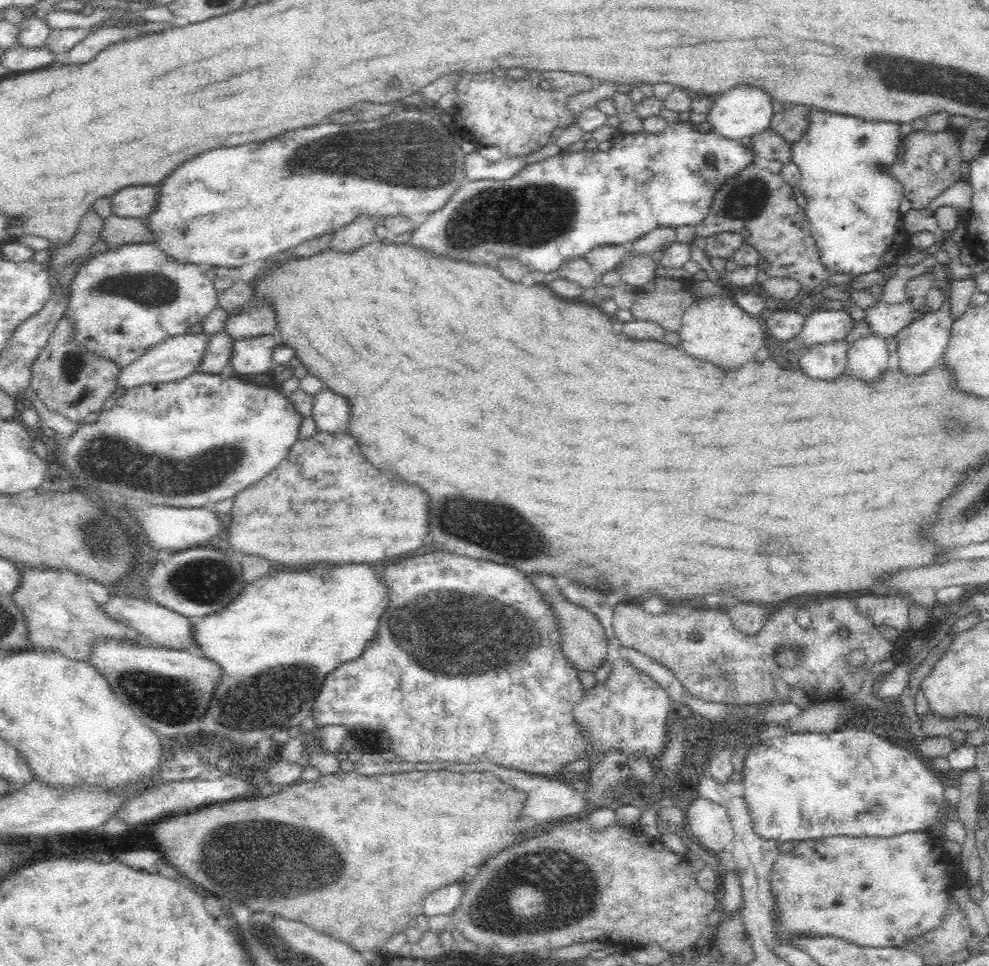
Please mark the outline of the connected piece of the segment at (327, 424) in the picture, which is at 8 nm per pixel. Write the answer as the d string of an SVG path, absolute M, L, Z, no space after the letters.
M324 387L315 394L313 409L318 430L329 433L348 431L352 405L346 395Z

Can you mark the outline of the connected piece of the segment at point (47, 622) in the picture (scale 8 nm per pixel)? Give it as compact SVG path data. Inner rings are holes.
M23 568L25 582L12 598L28 618L30 646L38 645L59 650L62 654L90 663L100 640L118 641L128 646L157 646L140 630L110 615L104 606L94 600L92 592L78 576L69 571L40 571Z

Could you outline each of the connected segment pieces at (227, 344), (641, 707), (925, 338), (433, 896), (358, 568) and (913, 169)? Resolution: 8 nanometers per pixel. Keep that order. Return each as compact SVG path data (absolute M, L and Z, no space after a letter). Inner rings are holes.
M226 329L211 334L210 344L198 371L218 374L226 366L232 365L234 341L234 335Z
M622 656L612 662L606 685L604 688L599 685L596 690L590 690L591 696L575 710L576 718L595 735L598 750L592 757L598 759L605 748L614 746L622 747L626 754L644 751L650 761L654 761L654 756L659 758L666 737L666 720L672 705L664 688L655 678L634 665L632 659Z
M935 250L935 256L937 259L936 265L941 265L944 273L946 273L944 280L947 286L942 290L946 299L938 306L938 310L931 310L924 314L924 316L915 318L911 323L908 323L908 326L905 326L896 334L898 342L896 359L902 365L902 370L910 374L920 374L932 366L944 364L945 350L947 349L951 335L951 326L955 321L954 317L952 317L952 308L950 305L950 284L952 278L950 278L949 274L949 264L951 259L946 254L937 250Z
M456 881L434 889L424 900L423 914L429 918L450 916L462 902L465 892L462 885L462 882Z
M346 562L346 564L340 564L338 568L334 568L334 564L312 563L309 565L308 568L298 567L298 570L292 570L293 568L280 570L280 572L273 570L262 578L252 581L245 589L244 595L234 600L226 610L204 619L193 618L193 622L199 629L198 639L200 639L202 654L208 655L224 667L224 680L220 686L220 692L217 692L208 714L202 718L200 729L195 735L200 735L202 732L219 733L224 738L236 738L236 742L256 742L257 738L268 738L276 725L291 727L300 724L308 714L313 712L316 700L328 676L341 665L358 660L366 652L368 646L376 640L384 614L387 614L388 606L392 602L392 586L385 578L386 566L366 562Z
M927 128L919 131L913 130L906 137L902 138L900 156L896 162L889 165L890 174L896 177L898 182L903 184L904 196L911 200L912 209L927 209L931 200L940 196L953 182L956 182L962 174L958 170L962 160L960 144L952 133L945 129L937 133L930 132ZM938 154L944 158L947 164L945 170L935 172L930 164L931 155Z

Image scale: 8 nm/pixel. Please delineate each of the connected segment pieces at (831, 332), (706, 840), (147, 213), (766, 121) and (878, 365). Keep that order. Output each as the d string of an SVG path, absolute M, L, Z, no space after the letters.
M813 310L806 318L802 332L787 346L794 350L800 343L819 343L844 339L854 328L854 317L848 310Z
M695 796L691 800L686 812L691 839L713 854L727 850L734 838L727 808L708 797Z
M162 184L122 188L111 197L113 213L120 217L150 218L160 207L160 190Z
M750 83L738 84L730 90L719 93L716 105L712 108L708 122L713 125L716 133L722 134L725 138L743 139L754 136L771 126L775 118L774 104L777 99L764 86L755 86Z
M878 334L853 340L848 350L847 367L854 375L868 380L877 377L893 361L886 339Z

